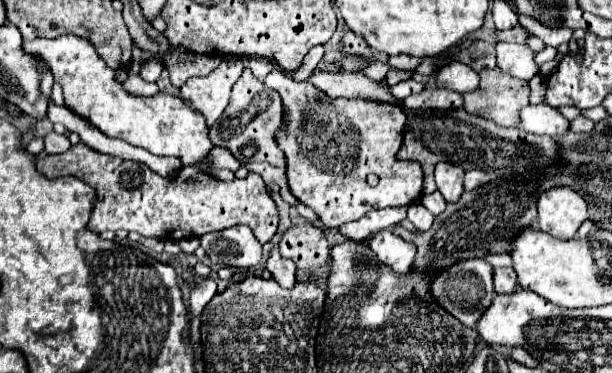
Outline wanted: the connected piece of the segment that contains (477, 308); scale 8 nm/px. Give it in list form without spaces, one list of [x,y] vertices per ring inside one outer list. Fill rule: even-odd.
[[[469,258],[467,262],[459,262],[459,264],[449,266],[447,270],[439,270],[431,280],[433,298],[453,318],[463,322],[465,326],[475,326],[477,320],[481,318],[483,310],[487,310],[491,306],[491,300],[495,296],[491,272],[493,272],[493,268],[483,258]]]

